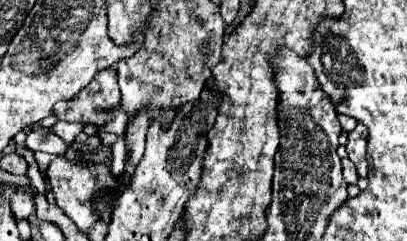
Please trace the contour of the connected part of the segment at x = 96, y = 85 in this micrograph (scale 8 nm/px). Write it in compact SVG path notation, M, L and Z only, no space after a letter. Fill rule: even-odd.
M116 69L100 71L72 101L62 101L54 105L54 113L62 121L84 121L102 127L110 119L110 111L120 103ZM102 107L108 113L98 115L96 109Z

